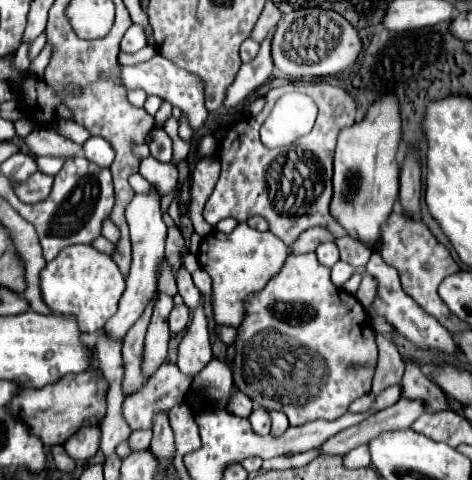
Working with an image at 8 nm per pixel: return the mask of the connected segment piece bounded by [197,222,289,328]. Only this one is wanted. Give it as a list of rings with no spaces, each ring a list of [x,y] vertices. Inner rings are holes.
[[[241,222],[231,234],[223,234],[213,230],[215,234],[207,234],[199,246],[199,264],[213,280],[213,310],[215,322],[223,326],[239,326],[245,316],[243,302],[249,294],[259,292],[271,276],[279,272],[285,258],[289,256],[287,244],[279,240],[271,232],[253,230],[247,222]]]

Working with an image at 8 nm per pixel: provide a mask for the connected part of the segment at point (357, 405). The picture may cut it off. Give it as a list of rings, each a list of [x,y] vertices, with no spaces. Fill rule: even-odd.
[[[365,394],[365,396],[357,398],[357,400],[349,406],[349,412],[365,412],[365,410],[371,408],[373,400],[375,400],[375,394]]]

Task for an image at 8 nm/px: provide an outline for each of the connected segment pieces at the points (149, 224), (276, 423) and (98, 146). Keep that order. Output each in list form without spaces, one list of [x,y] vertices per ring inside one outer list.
[[[153,188],[151,194],[135,194],[131,204],[127,206],[127,222],[131,230],[131,244],[133,244],[133,262],[131,262],[131,272],[127,278],[127,290],[119,300],[119,310],[117,314],[105,324],[105,330],[111,332],[113,336],[123,338],[125,332],[137,322],[137,318],[143,314],[143,308],[147,306],[147,300],[157,294],[157,278],[161,274],[161,264],[165,260],[165,238],[167,238],[167,226],[161,218],[161,208],[159,208],[159,194]]]
[[[267,410],[267,414],[271,416],[271,434],[279,436],[289,428],[287,416],[283,416],[283,412],[275,412],[275,410]]]
[[[91,136],[85,144],[83,144],[83,154],[87,160],[95,162],[97,166],[111,166],[113,162],[113,148],[111,144],[107,144],[107,140],[99,138],[99,136]]]

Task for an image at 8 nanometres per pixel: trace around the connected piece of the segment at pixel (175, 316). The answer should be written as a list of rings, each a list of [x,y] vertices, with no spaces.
[[[173,306],[171,314],[169,314],[169,328],[171,332],[181,332],[189,322],[189,308],[183,306]]]

